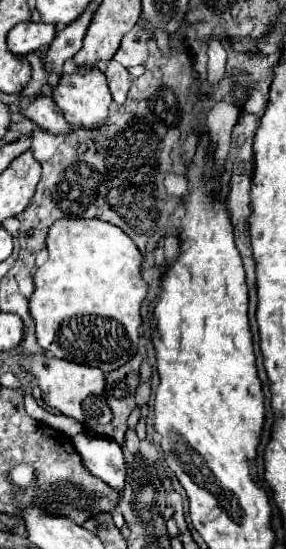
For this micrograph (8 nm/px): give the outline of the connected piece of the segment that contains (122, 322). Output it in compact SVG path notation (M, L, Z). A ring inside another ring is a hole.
M57 219L47 235L49 259L37 267L35 291L29 297L29 313L35 321L37 343L53 357L79 365L99 367L109 373L137 353L141 301L147 295L147 283L141 279L141 253L135 243L115 225L99 219Z

